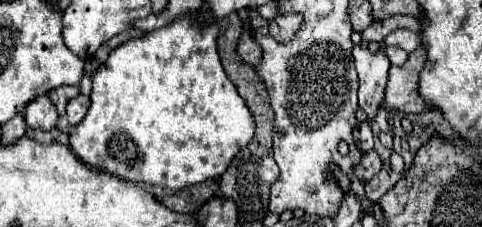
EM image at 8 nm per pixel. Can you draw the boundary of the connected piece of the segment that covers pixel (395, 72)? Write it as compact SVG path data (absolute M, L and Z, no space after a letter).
M418 46L404 66L392 66L384 94L386 110L400 110L404 114L422 114L432 106L418 92L418 78L426 62L426 48Z

